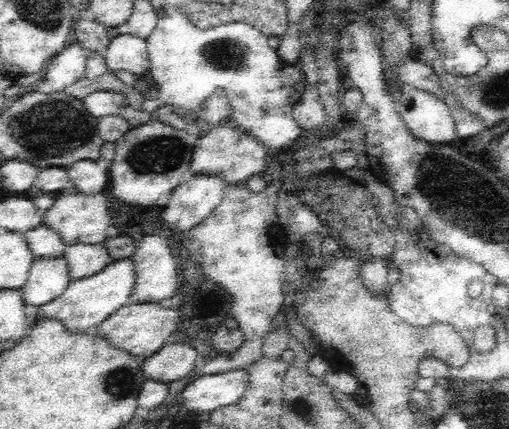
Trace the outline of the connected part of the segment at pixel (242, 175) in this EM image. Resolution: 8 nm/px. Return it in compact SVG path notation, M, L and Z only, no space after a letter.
M226 123L197 139L191 157L190 174L215 175L226 184L236 184L264 172L273 151L245 131Z

